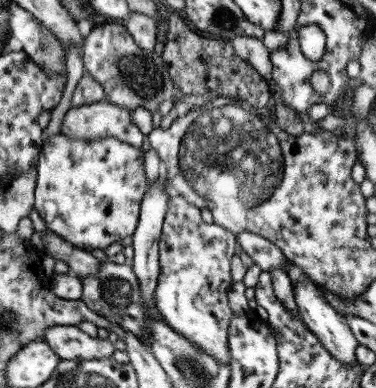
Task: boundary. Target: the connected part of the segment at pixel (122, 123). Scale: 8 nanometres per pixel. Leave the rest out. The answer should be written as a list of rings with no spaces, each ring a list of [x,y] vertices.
[[[96,102],[69,109],[63,116],[59,132],[76,140],[111,136],[134,148],[140,148],[142,138],[145,137],[132,123],[130,111],[110,102]]]

